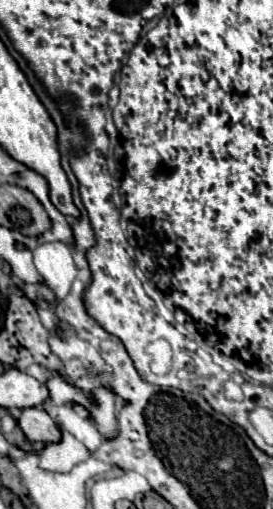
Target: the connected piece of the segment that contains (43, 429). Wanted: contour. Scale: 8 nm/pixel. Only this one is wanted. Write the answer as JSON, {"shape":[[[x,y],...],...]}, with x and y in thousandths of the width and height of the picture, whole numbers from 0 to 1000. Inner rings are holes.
{"shape":[[[158,800],[84,804],[62,831],[114,870],[136,870],[136,866],[216,870],[223,866],[223,843],[209,839],[209,831],[187,823],[187,815]]]}

